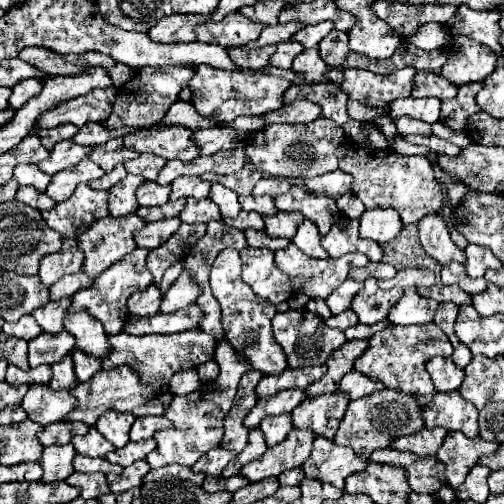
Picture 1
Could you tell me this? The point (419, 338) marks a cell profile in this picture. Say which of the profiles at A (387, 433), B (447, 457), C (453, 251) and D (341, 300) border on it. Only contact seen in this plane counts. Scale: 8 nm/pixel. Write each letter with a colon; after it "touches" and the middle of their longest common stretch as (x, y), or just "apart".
A: touches (400, 390)
B: apart
C: apart
D: apart

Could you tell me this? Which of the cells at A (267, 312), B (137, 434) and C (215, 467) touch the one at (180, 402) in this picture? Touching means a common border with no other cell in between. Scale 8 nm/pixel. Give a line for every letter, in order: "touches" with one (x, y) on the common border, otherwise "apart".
A: touches (239, 352)
B: touches (167, 428)
C: touches (205, 453)

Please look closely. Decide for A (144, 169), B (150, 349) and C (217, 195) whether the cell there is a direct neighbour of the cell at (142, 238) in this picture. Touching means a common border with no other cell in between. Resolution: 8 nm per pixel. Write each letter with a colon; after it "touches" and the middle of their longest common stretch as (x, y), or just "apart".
A: apart
B: apart
C: apart

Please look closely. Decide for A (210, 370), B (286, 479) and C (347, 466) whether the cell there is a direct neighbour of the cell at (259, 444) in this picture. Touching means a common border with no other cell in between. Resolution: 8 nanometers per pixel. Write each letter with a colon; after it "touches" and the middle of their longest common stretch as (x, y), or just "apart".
A: apart
B: apart
C: apart

